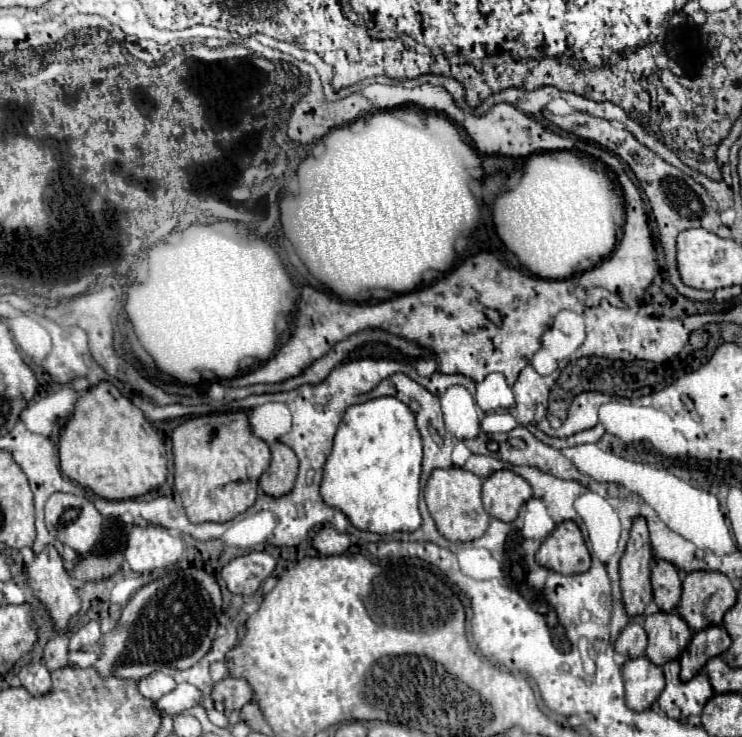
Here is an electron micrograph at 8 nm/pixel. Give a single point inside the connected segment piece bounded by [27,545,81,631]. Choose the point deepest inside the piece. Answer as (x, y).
(51, 584)

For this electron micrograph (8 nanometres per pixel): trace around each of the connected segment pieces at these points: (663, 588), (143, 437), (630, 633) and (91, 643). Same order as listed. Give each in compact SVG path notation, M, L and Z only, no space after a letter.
M663 559L651 561L651 583L655 603L661 611L673 611L681 599L681 575L679 569Z
M101 381L77 397L75 409L67 419L67 427L63 429L59 439L59 459L61 471L69 479L77 481L83 487L89 487L95 495L103 495L103 499L131 499L145 495L147 491L159 487L167 477L163 439L145 419L143 411L125 395L121 395L119 389L109 381Z
M629 623L617 637L615 641L615 651L617 653L625 653L627 657L635 657L635 655L643 655L647 647L647 633L639 623Z
M89 621L85 623L79 631L75 631L69 639L69 651L85 651L93 653L101 647L103 633L101 633L101 623L99 621Z

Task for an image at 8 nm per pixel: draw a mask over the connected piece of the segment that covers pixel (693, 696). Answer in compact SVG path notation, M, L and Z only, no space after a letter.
M671 659L663 665L667 685L659 697L661 709L673 719L685 719L689 715L699 715L703 703L715 693L705 671L697 673L691 681L679 677L679 661Z

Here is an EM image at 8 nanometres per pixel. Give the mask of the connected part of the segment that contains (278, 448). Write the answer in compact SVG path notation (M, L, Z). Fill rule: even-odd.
M275 441L271 445L271 465L261 475L259 487L273 497L285 495L287 491L291 491L295 483L297 467L299 467L299 459L293 453L293 449L281 441Z

